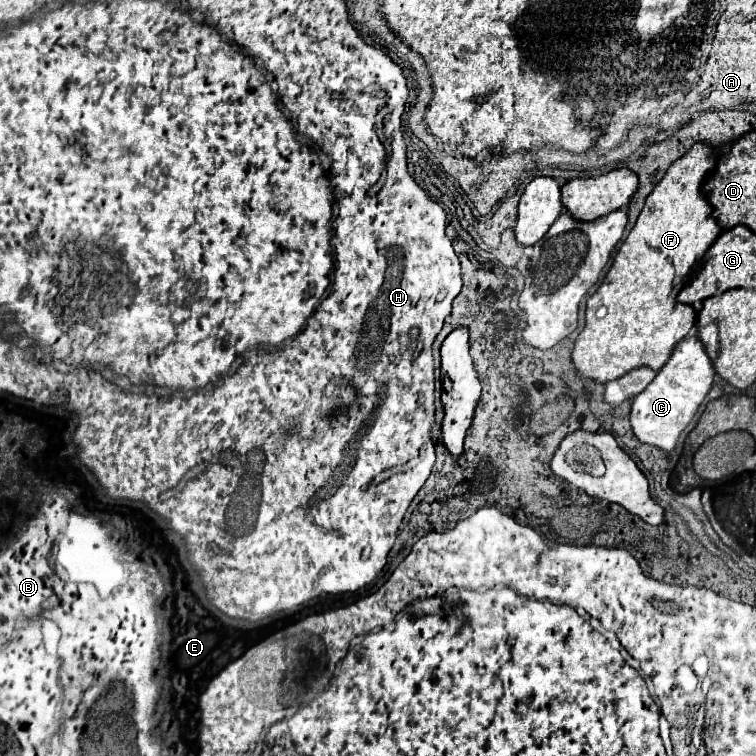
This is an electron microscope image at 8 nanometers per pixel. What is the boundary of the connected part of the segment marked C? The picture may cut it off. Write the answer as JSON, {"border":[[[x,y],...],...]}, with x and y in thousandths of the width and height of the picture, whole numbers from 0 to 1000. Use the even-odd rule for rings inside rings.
{"border":[[[921,446],[899,451],[892,459],[884,480],[865,499],[865,504],[847,522],[836,528],[833,560],[836,560],[836,570],[844,578],[844,583],[870,591],[881,599],[889,597],[899,573],[915,557],[926,533],[937,522],[944,507],[944,496],[947,493],[942,488],[942,478],[929,462],[929,454]]]}

